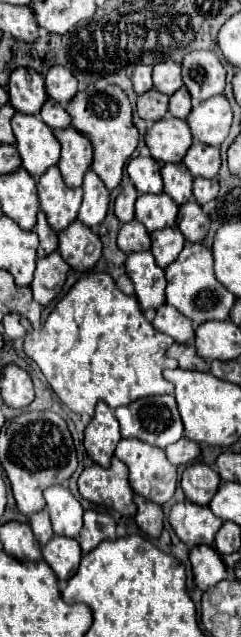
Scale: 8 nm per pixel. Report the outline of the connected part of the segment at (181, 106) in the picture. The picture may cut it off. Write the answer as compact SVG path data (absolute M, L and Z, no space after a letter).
M182 86L180 90L176 90L170 96L170 114L174 118L186 118L192 110L192 100L190 100L190 92L186 90L186 86Z

